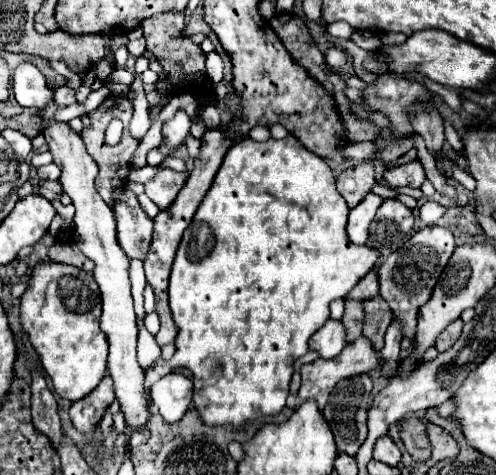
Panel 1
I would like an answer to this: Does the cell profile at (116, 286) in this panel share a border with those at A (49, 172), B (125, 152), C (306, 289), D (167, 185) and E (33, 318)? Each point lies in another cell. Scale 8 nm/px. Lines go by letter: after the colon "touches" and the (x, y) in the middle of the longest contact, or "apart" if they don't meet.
A: touches (59, 169)
B: touches (97, 172)
C: touches (144, 388)
D: apart
E: touches (100, 321)

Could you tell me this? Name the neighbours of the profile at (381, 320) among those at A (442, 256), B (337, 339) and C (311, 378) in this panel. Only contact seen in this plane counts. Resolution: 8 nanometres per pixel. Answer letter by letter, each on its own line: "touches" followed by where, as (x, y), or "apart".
A: touches (388, 305)
B: apart
C: touches (369, 342)

